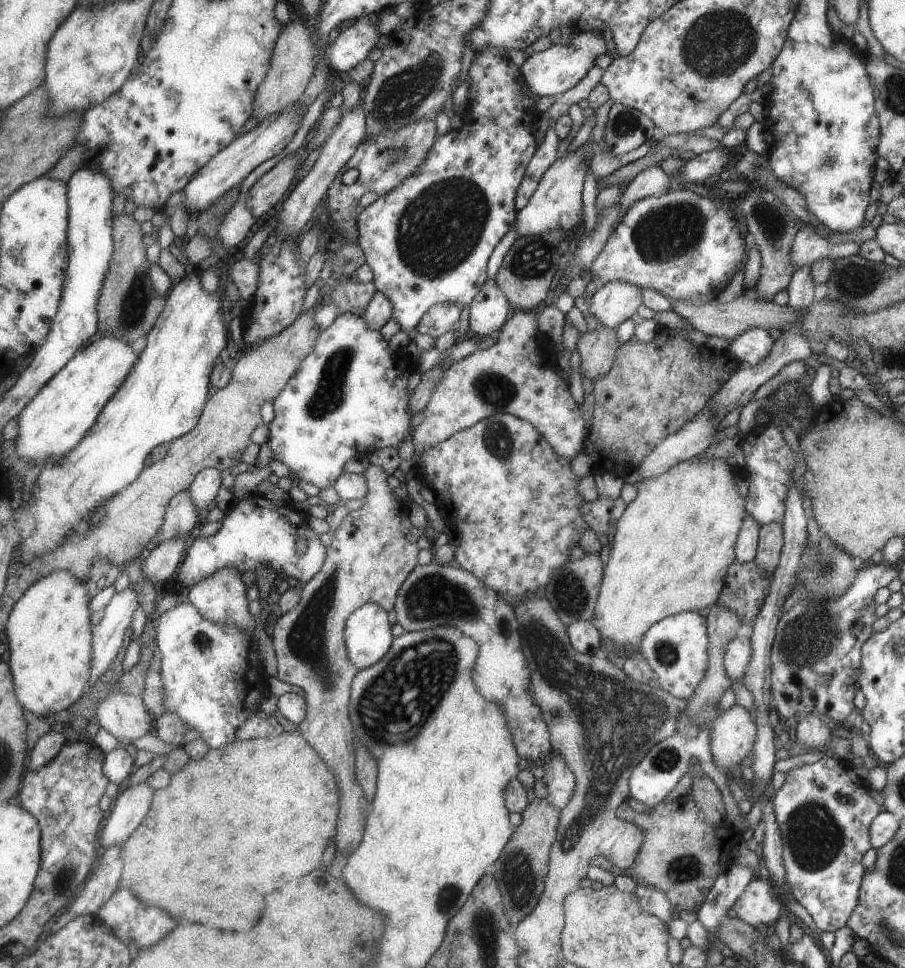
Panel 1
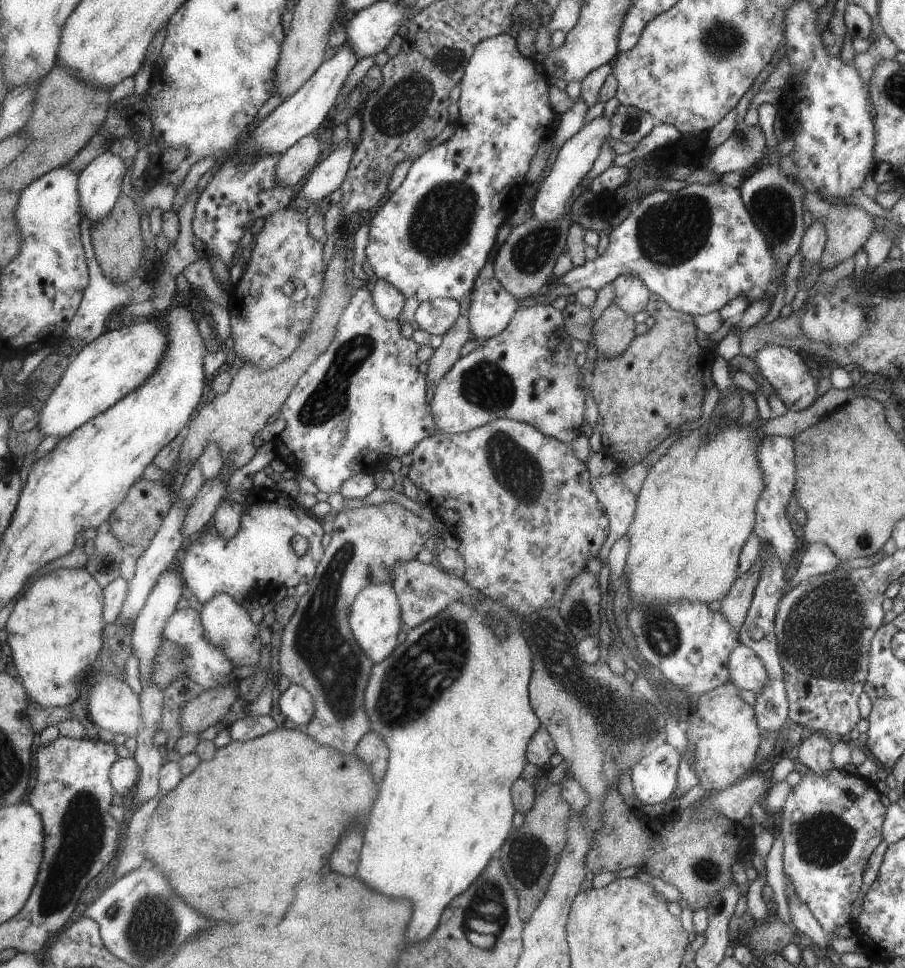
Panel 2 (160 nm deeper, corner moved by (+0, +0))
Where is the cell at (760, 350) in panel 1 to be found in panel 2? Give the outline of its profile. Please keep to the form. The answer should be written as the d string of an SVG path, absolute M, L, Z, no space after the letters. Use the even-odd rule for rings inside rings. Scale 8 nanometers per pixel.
M764 345L753 358L753 362L769 384L776 390L775 394L786 407L786 410L797 412L805 410L815 400L815 380L809 374L807 366L796 353L787 347Z

